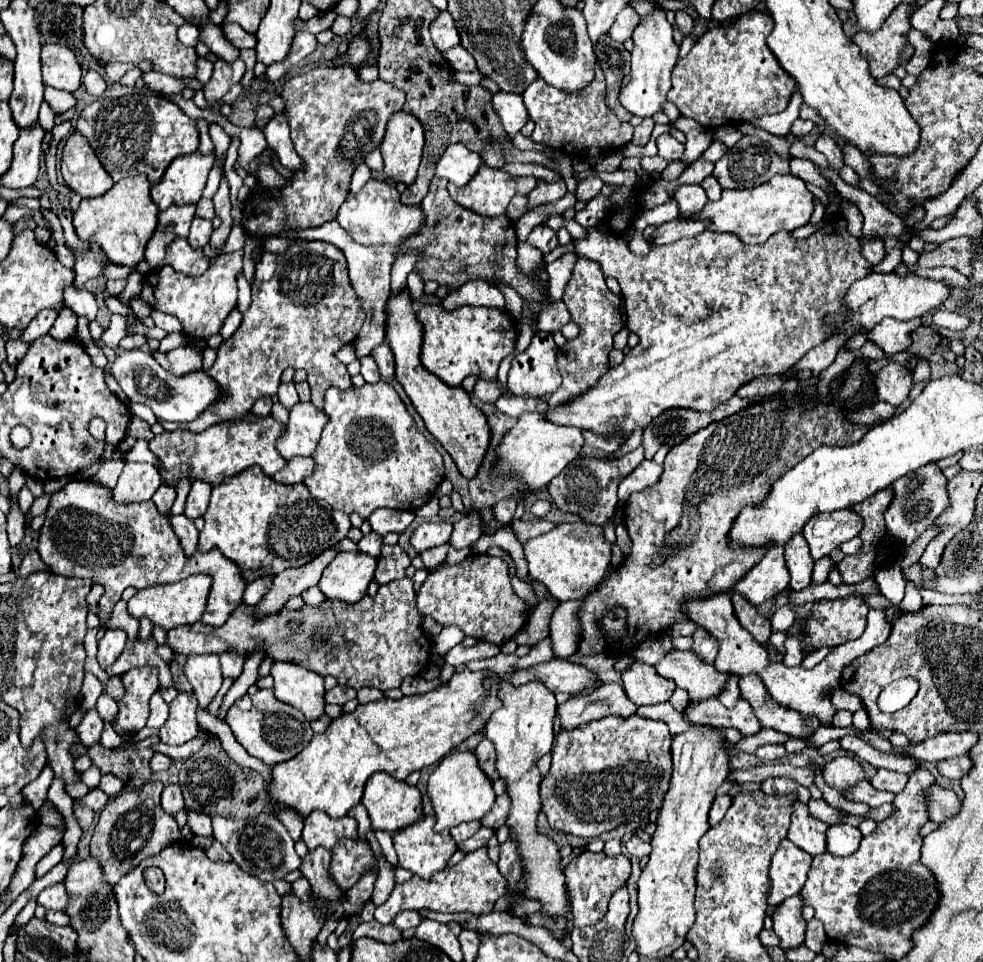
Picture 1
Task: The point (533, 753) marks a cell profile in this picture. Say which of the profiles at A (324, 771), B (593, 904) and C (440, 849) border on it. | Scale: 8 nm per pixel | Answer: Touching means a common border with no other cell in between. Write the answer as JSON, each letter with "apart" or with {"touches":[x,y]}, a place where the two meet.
{"A":{"touches":[496,707]},"B":{"touches":[565,880]},"C":"apart"}

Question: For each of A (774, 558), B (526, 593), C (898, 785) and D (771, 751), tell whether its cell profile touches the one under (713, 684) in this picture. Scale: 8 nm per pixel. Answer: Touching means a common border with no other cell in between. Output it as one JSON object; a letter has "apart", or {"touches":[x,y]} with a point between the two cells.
{"A":"apart","B":"apart","C":"apart","D":"apart"}

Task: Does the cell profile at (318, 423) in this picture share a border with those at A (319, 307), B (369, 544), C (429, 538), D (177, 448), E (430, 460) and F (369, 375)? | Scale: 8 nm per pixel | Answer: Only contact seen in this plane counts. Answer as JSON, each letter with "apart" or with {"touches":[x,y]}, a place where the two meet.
{"A":{"touches":[315,406]},"B":"apart","C":"apart","D":{"touches":[276,445]},"E":{"touches":[321,432]},"F":"apart"}

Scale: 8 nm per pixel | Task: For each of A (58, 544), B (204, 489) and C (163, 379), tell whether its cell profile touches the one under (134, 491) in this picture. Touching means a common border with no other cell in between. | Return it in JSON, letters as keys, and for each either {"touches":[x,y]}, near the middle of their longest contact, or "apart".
{"A":{"touches":[126,502]},"B":"apart","C":"apart"}

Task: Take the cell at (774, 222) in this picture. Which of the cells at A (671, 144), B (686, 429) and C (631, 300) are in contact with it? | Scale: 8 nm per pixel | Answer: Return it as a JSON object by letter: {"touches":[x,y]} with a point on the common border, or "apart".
{"A":"apart","B":"apart","C":{"touches":[745,242]}}

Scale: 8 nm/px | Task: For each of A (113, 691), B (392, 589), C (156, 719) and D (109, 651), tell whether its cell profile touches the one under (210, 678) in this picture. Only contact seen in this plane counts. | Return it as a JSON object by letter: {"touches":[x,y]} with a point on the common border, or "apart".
{"A":"apart","B":{"touches":[203,653]},"C":"apart","D":"apart"}

